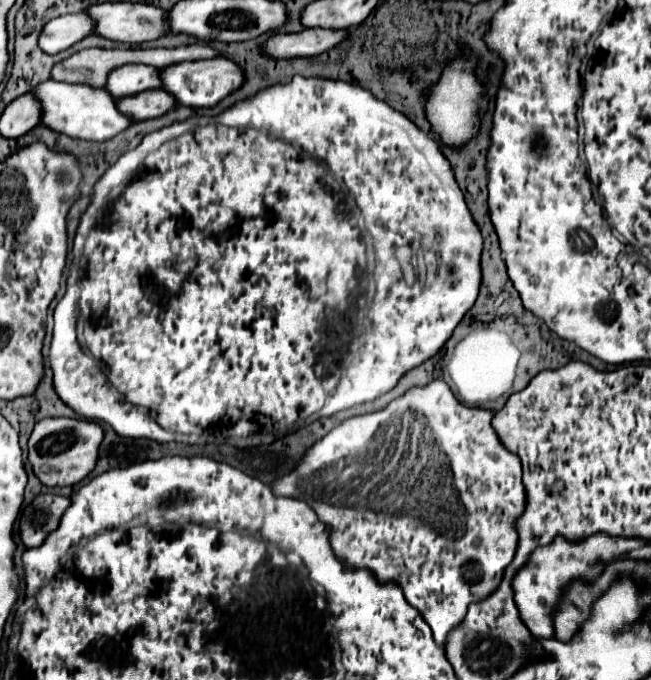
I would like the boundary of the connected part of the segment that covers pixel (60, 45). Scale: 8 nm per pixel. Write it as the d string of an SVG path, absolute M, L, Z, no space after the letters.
M67 14L53 18L43 26L39 34L39 48L45 54L57 54L61 50L67 50L81 38L89 36L93 30L93 20L87 14Z

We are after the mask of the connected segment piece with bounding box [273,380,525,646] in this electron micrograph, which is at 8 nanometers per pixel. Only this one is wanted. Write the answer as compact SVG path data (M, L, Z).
M435 380L423 388L413 388L405 392L401 398L393 400L385 410L349 418L343 424L335 426L327 436L323 436L317 444L309 448L301 464L281 480L273 484L273 492L277 496L291 496L297 500L307 502L319 516L321 522L325 522L331 528L331 546L339 558L343 558L349 566L355 568L369 568L381 582L395 580L407 598L407 602L419 610L419 614L425 618L425 622L433 630L433 638L437 644L445 646L445 638L449 630L453 630L465 616L467 606L471 602L479 602L487 598L501 582L503 570L513 560L515 548L517 548L517 532L515 532L515 520L525 508L525 488L521 482L521 460L519 456L507 452L503 444L499 442L495 430L491 428L493 412L479 410L479 408L467 408L463 406L449 386L443 380Z

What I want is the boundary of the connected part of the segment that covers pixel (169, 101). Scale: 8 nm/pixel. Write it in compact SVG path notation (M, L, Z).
M157 88L157 90L145 90L133 96L119 98L117 106L121 114L127 114L133 120L147 120L147 118L163 116L169 108L175 106L175 100L171 94Z

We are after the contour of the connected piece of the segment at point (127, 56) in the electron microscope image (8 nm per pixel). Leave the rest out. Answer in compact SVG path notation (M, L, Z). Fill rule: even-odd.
M193 44L193 46L179 46L179 48L155 48L155 50L123 50L123 48L111 48L111 50L103 50L103 48L87 48L81 52L75 52L73 56L65 58L63 62L55 64L51 70L51 78L57 82L69 82L69 84L79 84L79 82L87 82L87 86L103 86L107 80L107 74L115 68L115 66L123 66L123 64L149 64L155 68L165 68L177 62L185 62L185 60L201 60L201 58L215 58L217 52L209 46L201 46L201 44Z

